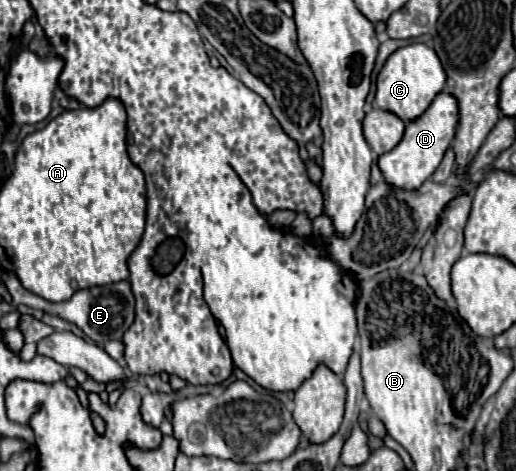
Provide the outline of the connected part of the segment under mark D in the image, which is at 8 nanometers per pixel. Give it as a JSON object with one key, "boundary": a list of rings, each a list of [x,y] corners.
{"boundary":[[[439,92],[439,96],[435,96],[435,100],[423,112],[423,116],[407,124],[401,142],[391,152],[385,152],[379,158],[379,168],[385,174],[385,180],[393,186],[407,188],[407,190],[419,188],[437,170],[443,154],[451,146],[451,140],[455,138],[457,122],[459,122],[459,106],[455,96],[451,96],[449,92]]]}

